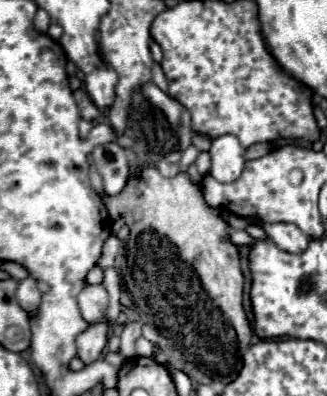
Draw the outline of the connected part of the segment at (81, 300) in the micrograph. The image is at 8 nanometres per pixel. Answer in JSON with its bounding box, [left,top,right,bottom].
[78,283,108,325]

